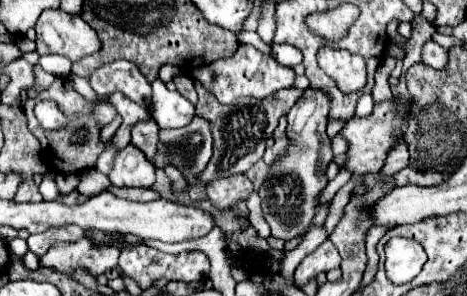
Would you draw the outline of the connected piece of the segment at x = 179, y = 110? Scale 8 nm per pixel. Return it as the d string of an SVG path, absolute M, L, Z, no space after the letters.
M156 78L156 82L152 84L150 114L160 128L174 130L174 128L184 128L192 122L194 106L178 92L170 92L166 84Z

